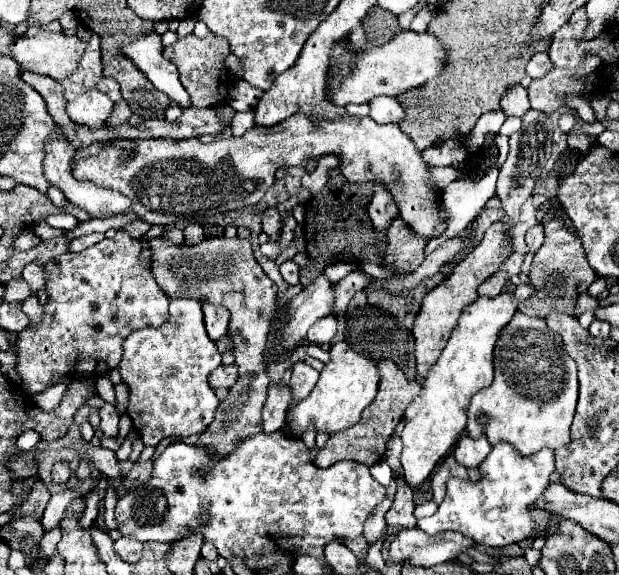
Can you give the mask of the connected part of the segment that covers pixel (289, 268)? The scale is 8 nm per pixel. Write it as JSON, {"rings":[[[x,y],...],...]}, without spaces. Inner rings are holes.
{"rings":[[[287,260],[285,264],[281,264],[279,270],[281,270],[285,282],[289,282],[291,286],[293,286],[293,284],[299,284],[299,266],[297,266],[293,260]]]}

